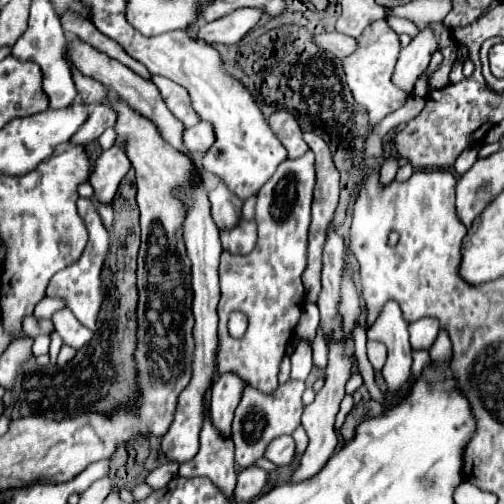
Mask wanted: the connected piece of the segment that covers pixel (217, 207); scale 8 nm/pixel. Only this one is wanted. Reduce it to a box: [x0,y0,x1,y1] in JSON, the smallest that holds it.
[209,182,243,232]

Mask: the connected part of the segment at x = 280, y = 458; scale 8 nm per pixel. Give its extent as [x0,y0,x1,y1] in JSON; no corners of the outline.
[265,436,295,466]

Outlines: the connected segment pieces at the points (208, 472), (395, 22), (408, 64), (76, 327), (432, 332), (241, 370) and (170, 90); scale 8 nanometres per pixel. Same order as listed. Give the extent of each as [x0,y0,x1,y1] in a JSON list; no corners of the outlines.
[[179,388,235,498],[385,16,419,38],[393,28,437,90],[51,308,93,350],[409,318,439,350],[219,150,315,394],[151,74,199,128]]

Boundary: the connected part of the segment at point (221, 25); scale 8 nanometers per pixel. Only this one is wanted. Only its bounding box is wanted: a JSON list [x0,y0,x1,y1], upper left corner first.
[199,8,265,44]

